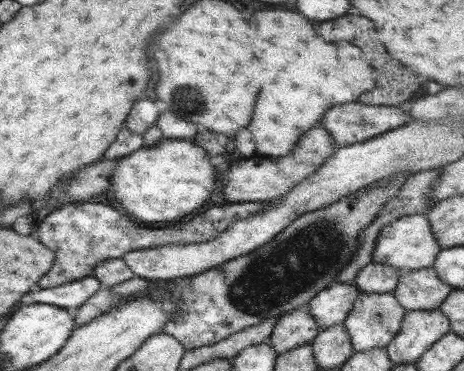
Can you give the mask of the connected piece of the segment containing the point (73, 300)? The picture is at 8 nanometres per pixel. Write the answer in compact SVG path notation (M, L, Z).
M86 276L53 288L39 290L39 292L27 292L21 298L21 304L23 306L27 306L27 304L50 304L72 312L101 287L100 282L95 277Z

